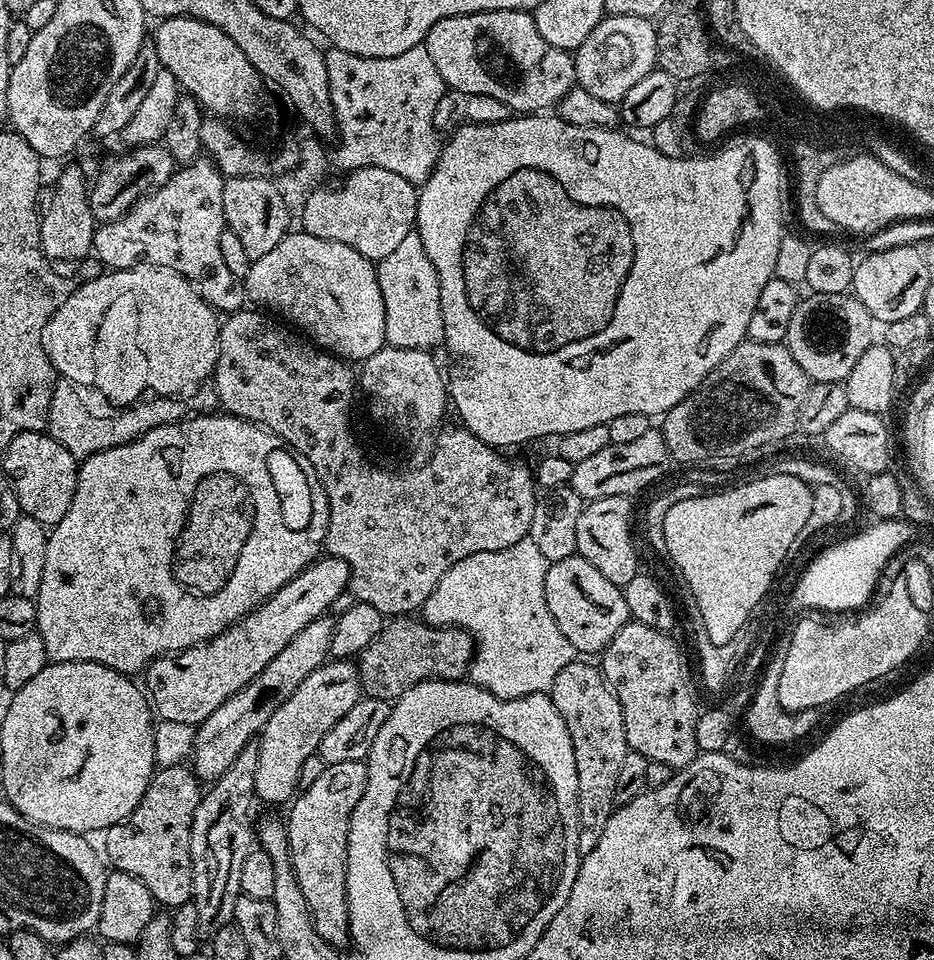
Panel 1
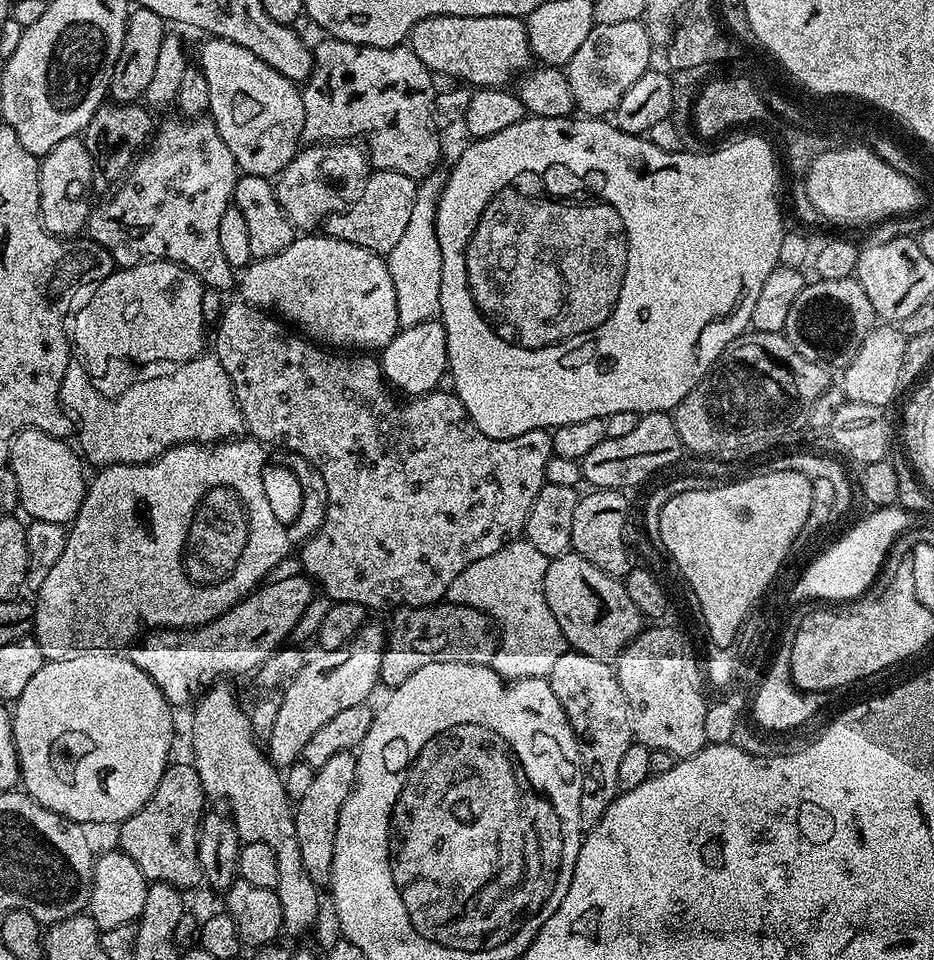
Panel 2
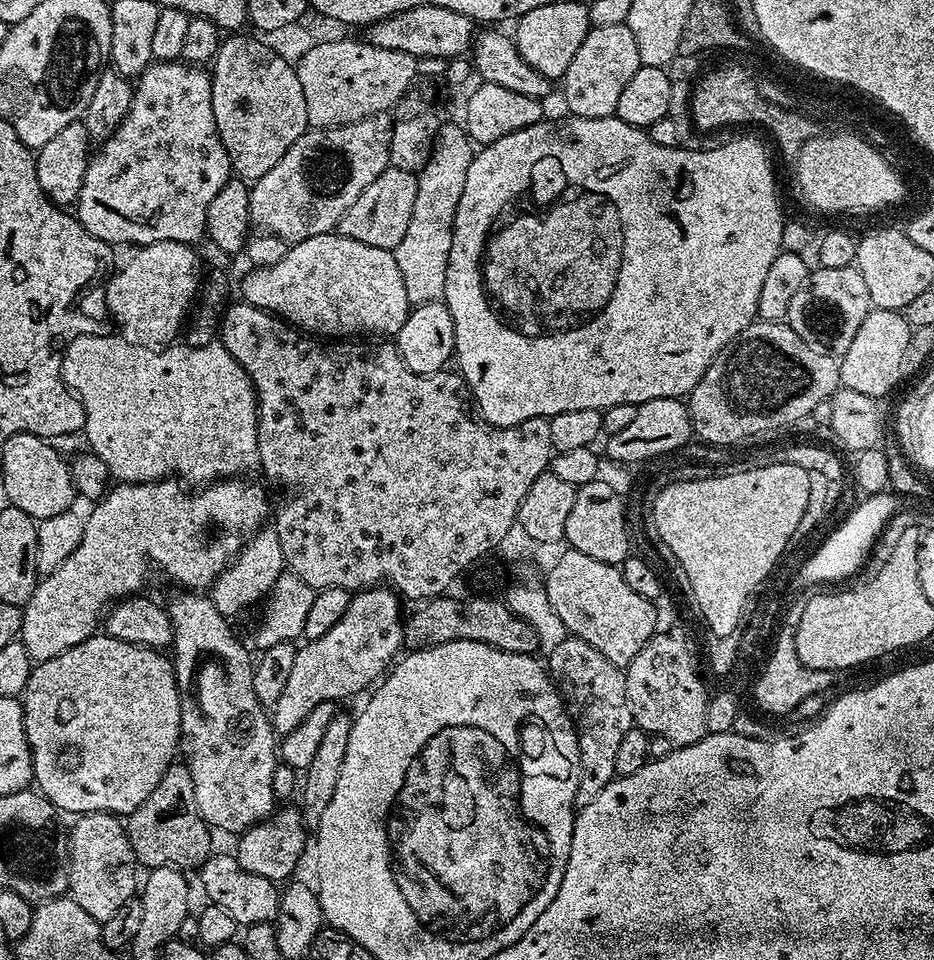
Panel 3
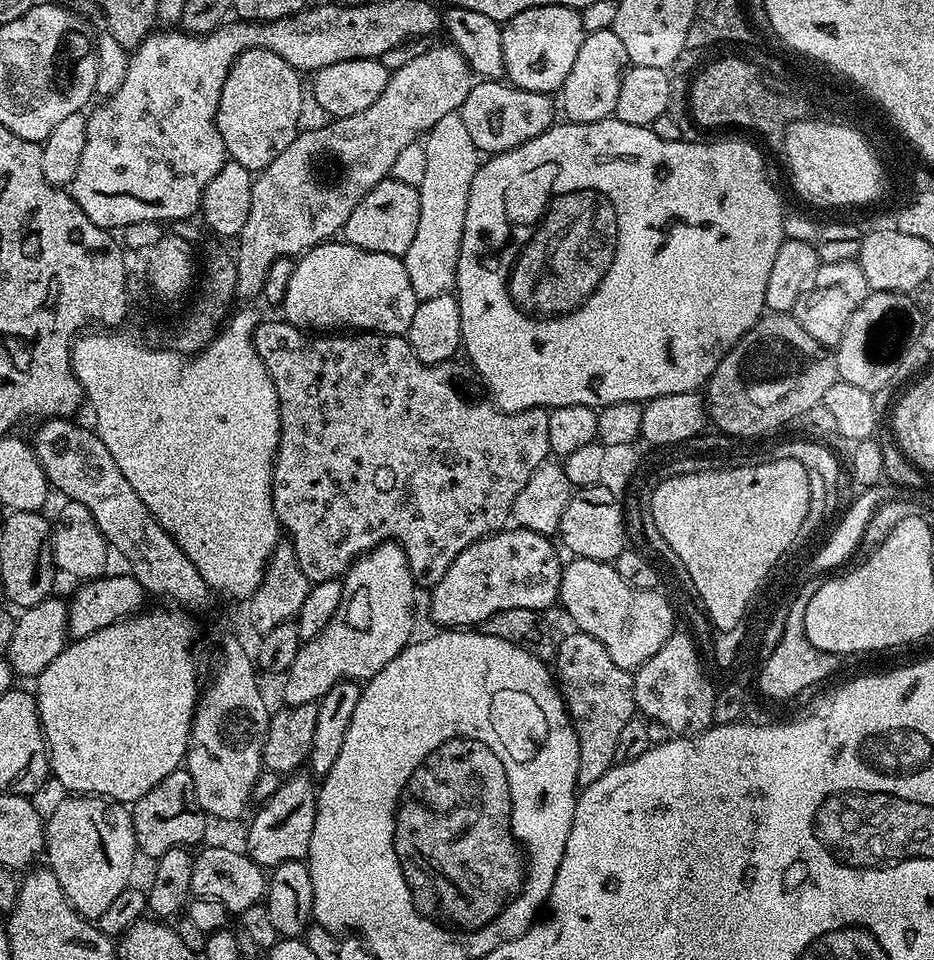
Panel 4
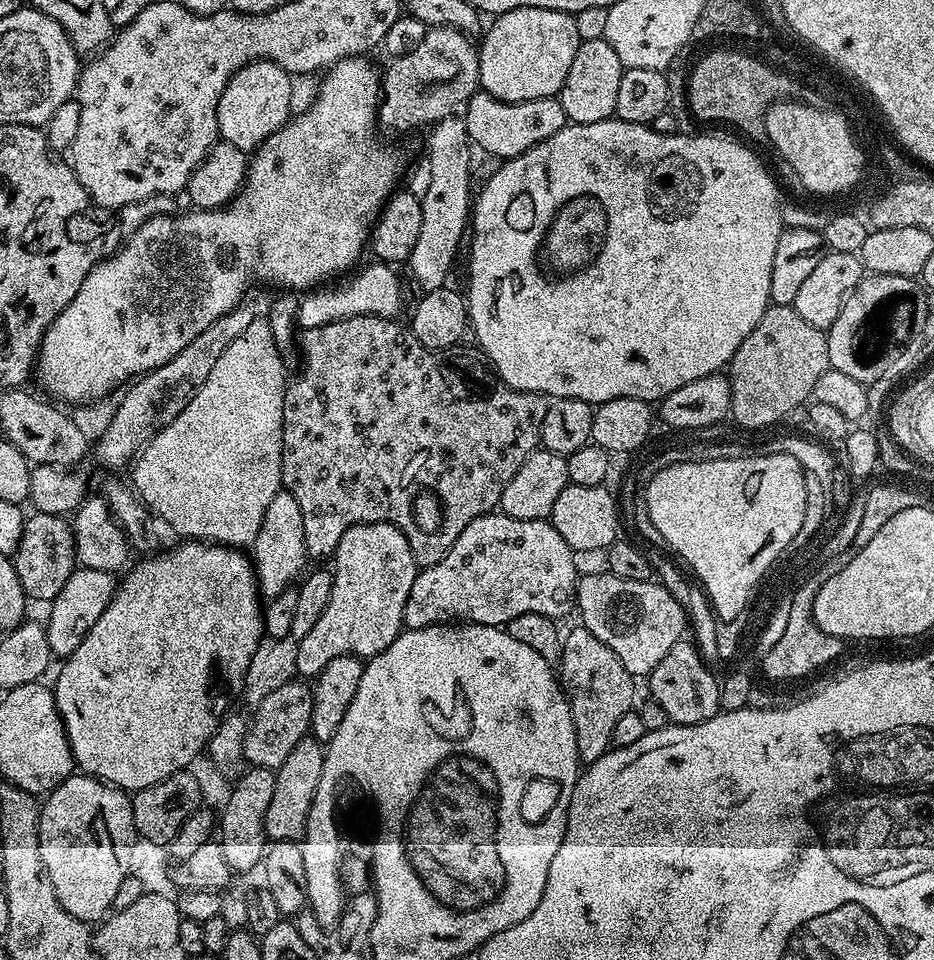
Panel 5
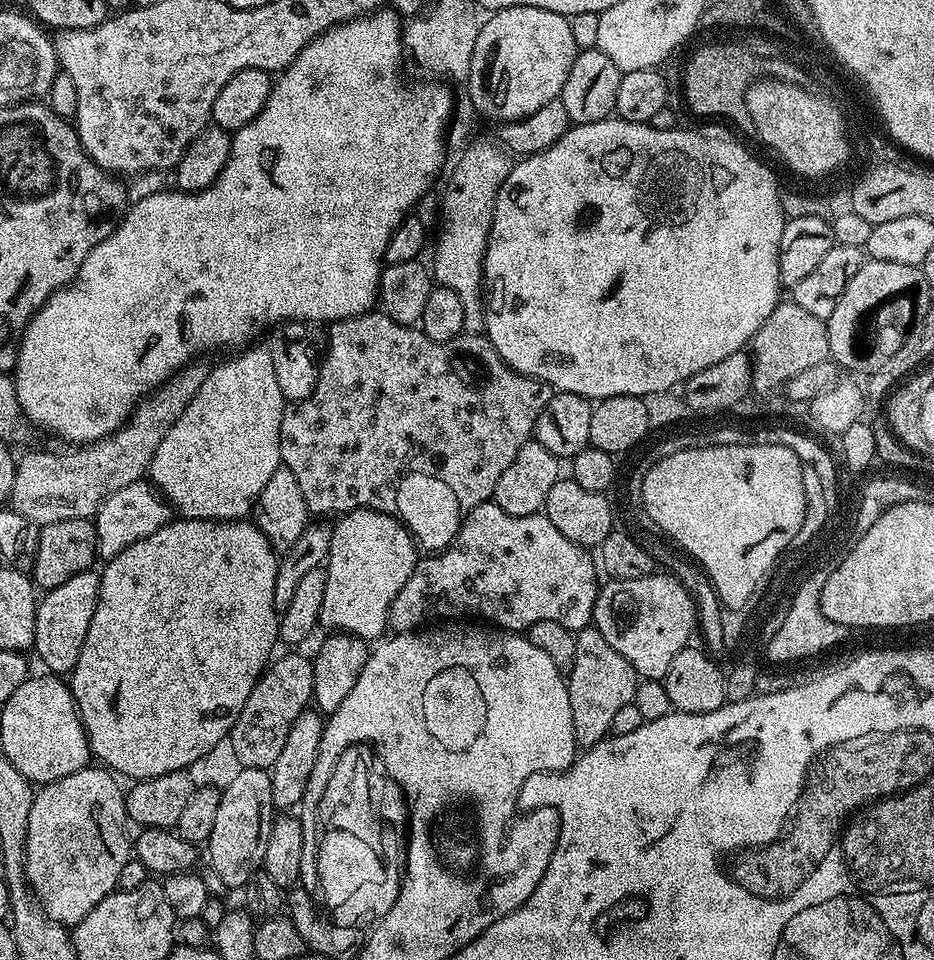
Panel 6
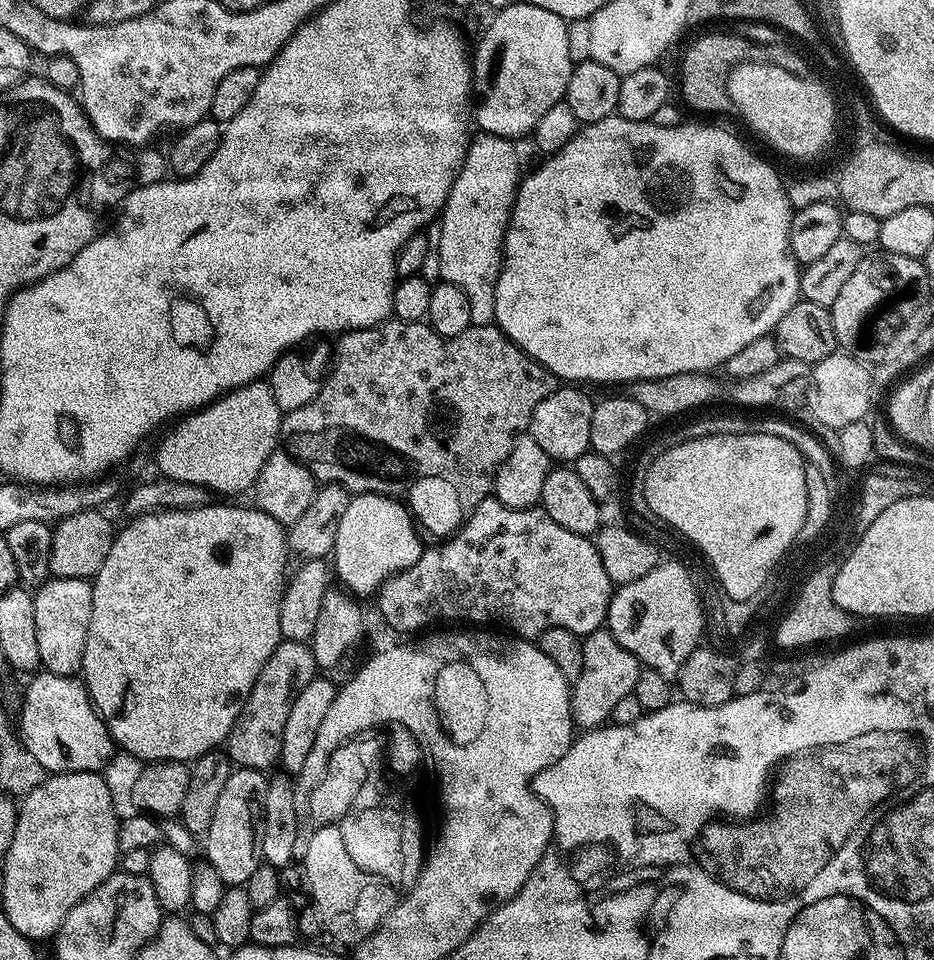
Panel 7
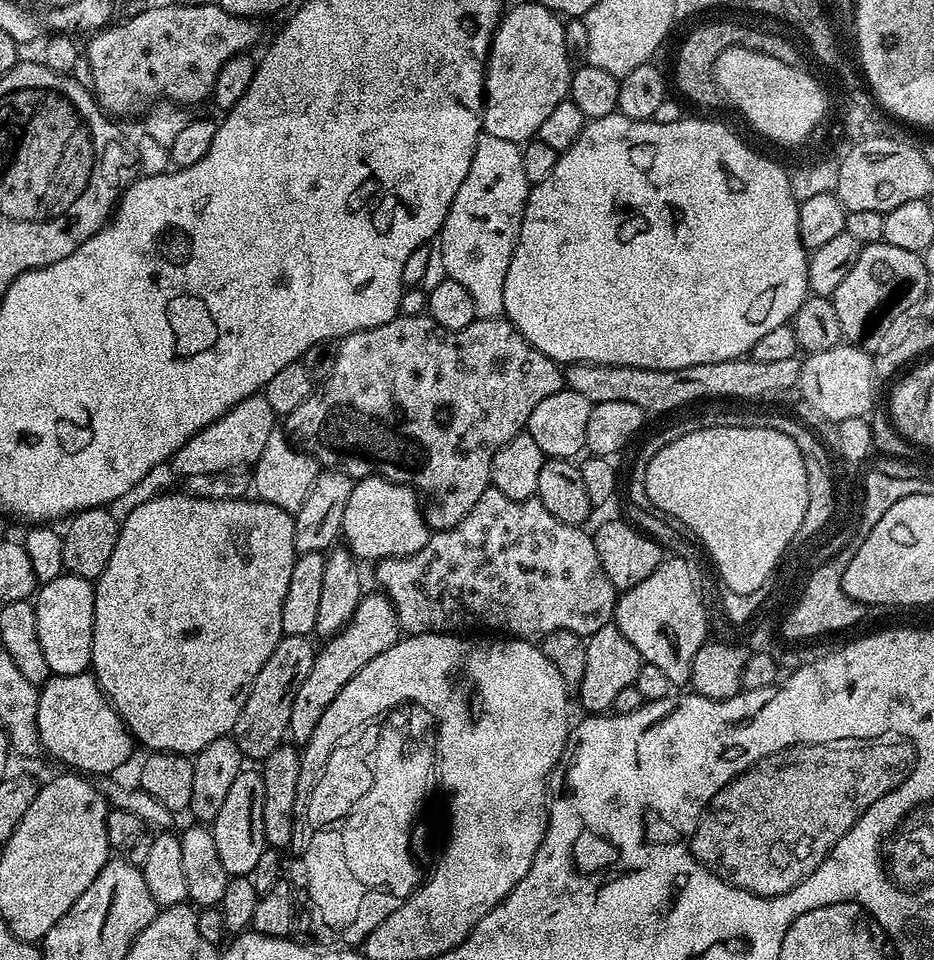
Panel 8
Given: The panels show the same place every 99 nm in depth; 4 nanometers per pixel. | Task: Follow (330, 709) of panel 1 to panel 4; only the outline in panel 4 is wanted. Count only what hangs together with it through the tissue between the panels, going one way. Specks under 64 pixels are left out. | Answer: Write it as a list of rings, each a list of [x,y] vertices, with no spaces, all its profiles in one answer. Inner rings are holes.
[[[385,542],[374,546],[348,567],[342,579],[342,602],[338,610],[334,610],[334,618],[326,622],[326,626],[313,640],[301,643],[294,662],[283,677],[285,705],[315,704],[323,698],[326,690],[330,690],[330,686],[343,680],[367,682],[374,674],[378,674],[378,670],[382,670],[382,666],[386,666],[386,662],[390,662],[402,649],[407,648],[413,639],[412,603],[416,600],[418,585],[412,577],[402,545]]]

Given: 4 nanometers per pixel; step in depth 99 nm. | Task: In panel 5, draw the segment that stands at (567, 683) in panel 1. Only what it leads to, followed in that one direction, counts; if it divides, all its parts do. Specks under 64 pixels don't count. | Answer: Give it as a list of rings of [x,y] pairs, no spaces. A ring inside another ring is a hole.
[[[577,626],[574,630],[570,630],[568,636],[563,637],[563,641],[562,658],[558,665],[558,679],[564,695],[568,698],[578,742],[578,754],[585,765],[590,765],[610,751],[614,725],[622,719],[622,714],[633,711],[635,704],[632,703],[636,700],[637,681],[628,673],[626,666],[618,662],[618,654],[614,654],[614,650],[606,646],[606,642],[598,642],[598,638],[594,638],[594,634],[590,634],[588,628]]]

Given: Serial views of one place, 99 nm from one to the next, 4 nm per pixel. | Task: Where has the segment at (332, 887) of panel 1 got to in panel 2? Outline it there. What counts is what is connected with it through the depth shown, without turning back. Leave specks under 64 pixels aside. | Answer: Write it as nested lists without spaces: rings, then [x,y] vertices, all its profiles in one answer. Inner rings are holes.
[[[339,752],[324,766],[316,769],[316,777],[310,790],[295,805],[298,850],[302,850],[302,862],[313,880],[323,881],[332,871],[334,838],[338,826],[338,814],[356,781],[356,752]]]

